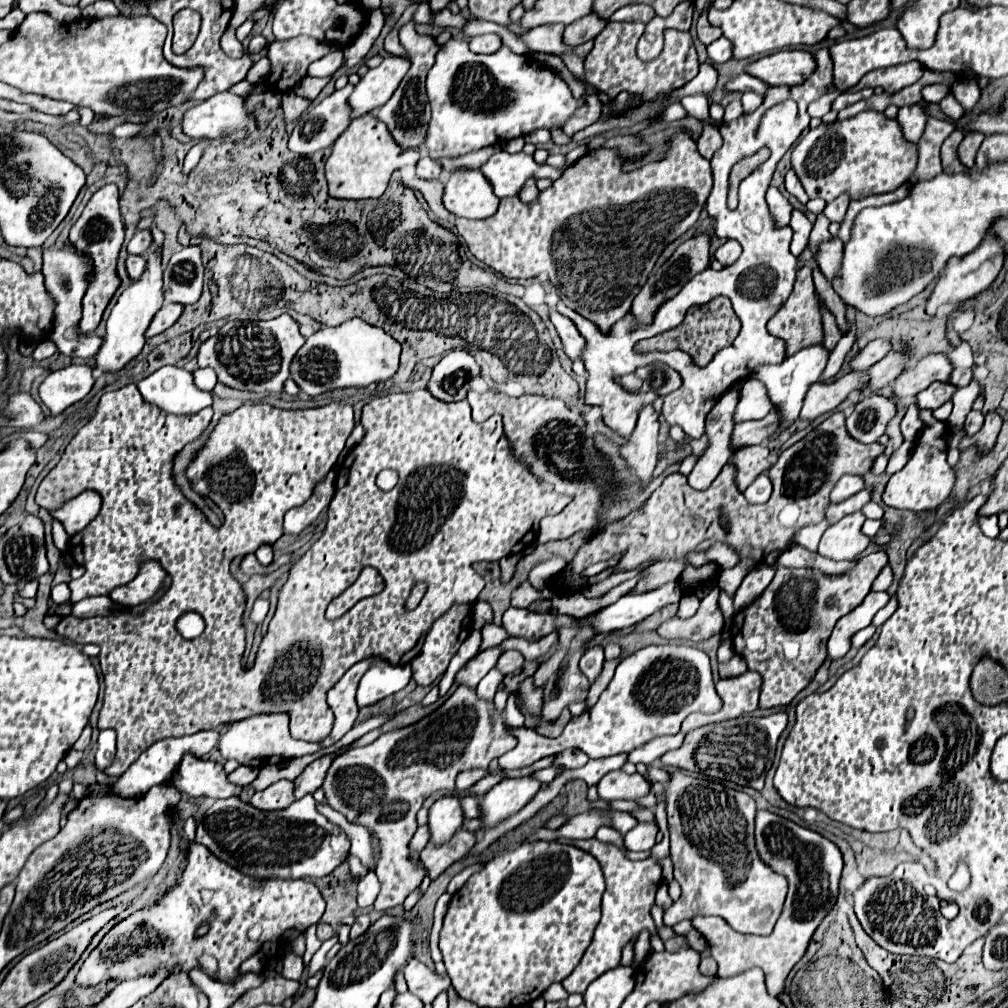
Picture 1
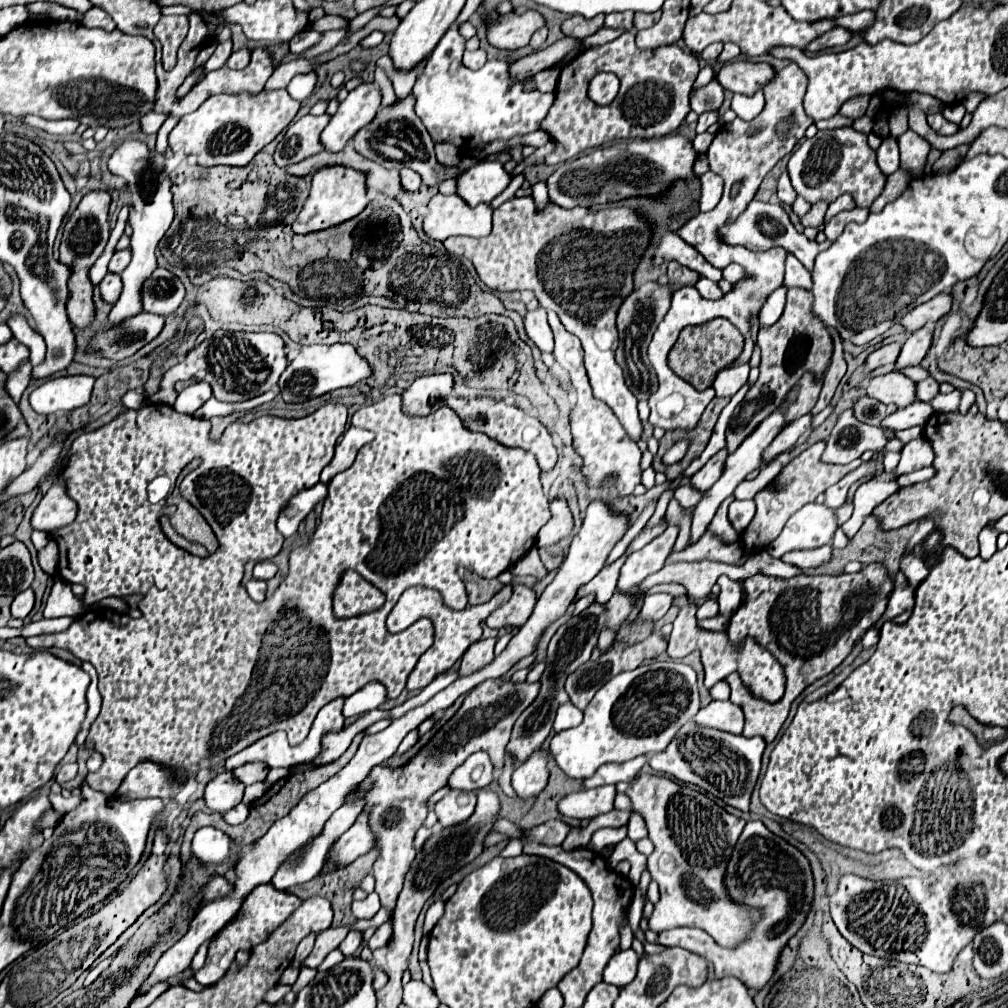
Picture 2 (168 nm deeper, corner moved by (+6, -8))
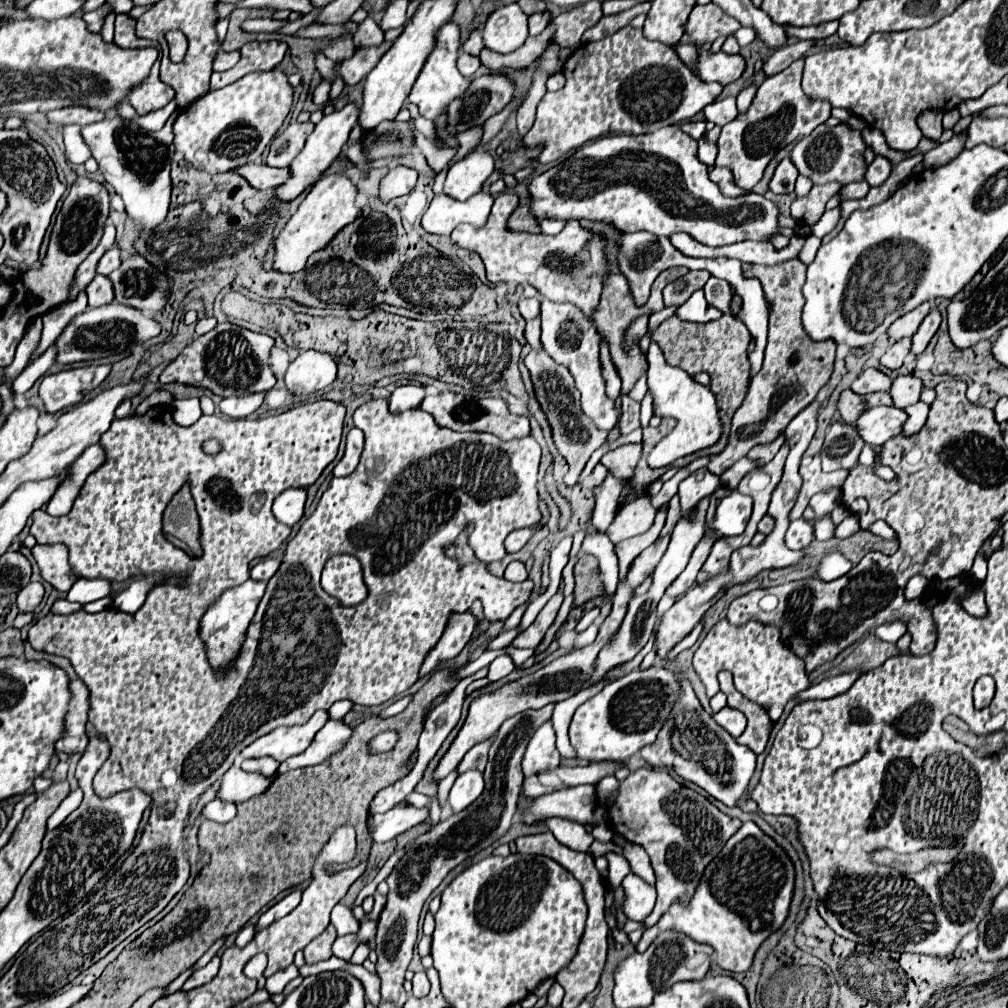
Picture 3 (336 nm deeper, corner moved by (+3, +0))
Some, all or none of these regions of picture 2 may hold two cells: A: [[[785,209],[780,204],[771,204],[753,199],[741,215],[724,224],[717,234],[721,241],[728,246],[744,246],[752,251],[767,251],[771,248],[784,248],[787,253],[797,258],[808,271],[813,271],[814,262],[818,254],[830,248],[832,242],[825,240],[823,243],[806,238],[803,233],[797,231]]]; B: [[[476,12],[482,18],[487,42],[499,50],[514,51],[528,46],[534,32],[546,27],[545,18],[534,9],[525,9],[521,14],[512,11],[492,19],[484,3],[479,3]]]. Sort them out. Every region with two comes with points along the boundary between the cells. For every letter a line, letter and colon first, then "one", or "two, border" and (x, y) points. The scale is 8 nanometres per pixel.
A: one
B: one

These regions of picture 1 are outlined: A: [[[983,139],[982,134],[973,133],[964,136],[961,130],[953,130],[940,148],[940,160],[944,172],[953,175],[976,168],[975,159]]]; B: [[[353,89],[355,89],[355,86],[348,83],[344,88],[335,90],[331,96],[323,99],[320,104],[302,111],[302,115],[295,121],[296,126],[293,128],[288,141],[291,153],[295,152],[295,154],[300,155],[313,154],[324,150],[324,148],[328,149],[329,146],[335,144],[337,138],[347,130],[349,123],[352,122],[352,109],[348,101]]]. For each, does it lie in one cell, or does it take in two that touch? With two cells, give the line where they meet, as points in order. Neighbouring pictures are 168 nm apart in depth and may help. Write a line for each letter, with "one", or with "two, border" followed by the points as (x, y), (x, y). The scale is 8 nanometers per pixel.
A: two, border (964, 136), (957, 146), (957, 154), (958, 158), (969, 169)
B: one

